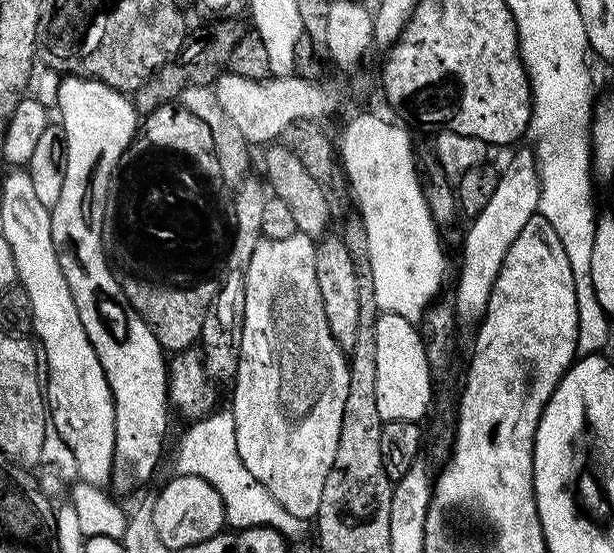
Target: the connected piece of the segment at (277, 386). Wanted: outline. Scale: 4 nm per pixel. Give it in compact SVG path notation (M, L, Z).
M302 232L290 234L290 238L261 239L254 250L246 274L246 318L242 326L240 361L230 388L238 454L246 470L290 514L305 522L315 517L326 474L334 466L334 450L338 450L342 406L346 406L348 389L348 357L345 349L334 342L330 326L326 326L326 310L322 310L322 294L318 294L318 274L314 274L315 253L313 237Z

